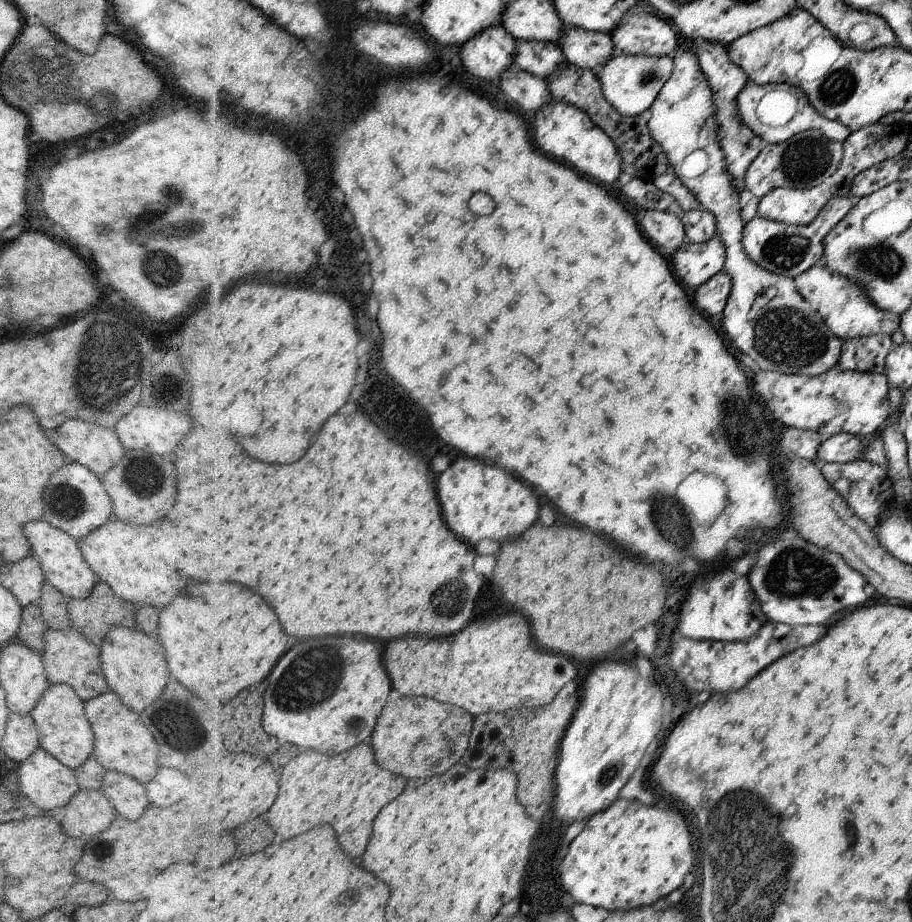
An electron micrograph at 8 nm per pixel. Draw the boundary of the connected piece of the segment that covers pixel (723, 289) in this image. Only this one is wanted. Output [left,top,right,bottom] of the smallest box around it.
[692,270,732,319]

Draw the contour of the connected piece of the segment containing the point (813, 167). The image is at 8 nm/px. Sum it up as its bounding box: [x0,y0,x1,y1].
[744,130,844,199]

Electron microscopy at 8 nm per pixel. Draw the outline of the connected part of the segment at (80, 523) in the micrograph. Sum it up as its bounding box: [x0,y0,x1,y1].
[42,462,113,542]

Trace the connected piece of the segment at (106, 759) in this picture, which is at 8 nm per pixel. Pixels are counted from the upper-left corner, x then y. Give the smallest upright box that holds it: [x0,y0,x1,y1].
[84,690,158,785]

